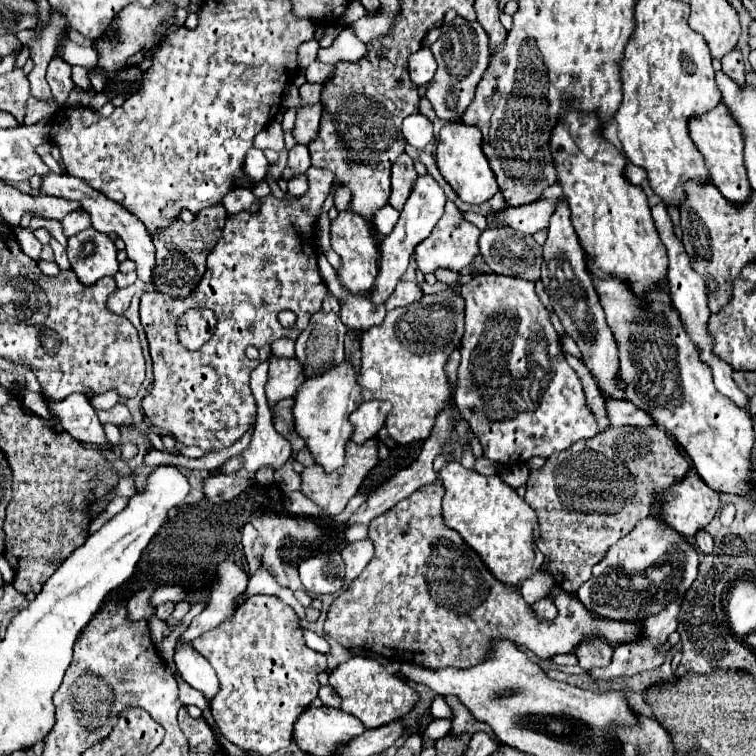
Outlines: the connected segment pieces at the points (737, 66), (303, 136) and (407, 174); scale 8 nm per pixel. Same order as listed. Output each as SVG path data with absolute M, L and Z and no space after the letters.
M732 50L722 58L722 72L726 76L730 76L740 88L746 86L746 82L744 82L744 62L742 62L742 54L738 50Z
M320 102L312 104L312 106L304 106L298 110L296 124L292 130L298 144L310 144L318 136L320 116L322 116L322 104Z
M402 154L396 164L392 166L392 194L388 204L396 210L402 210L402 206L406 204L412 186L416 182L418 174L414 170L414 160L408 154Z

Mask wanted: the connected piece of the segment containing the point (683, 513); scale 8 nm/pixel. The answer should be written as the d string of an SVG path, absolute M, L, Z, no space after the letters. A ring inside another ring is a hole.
M690 468L690 472L686 472L686 476L680 482L676 482L668 490L662 490L656 494L656 508L658 508L658 518L668 528L678 532L686 540L690 540L696 536L698 530L702 530L704 526L710 524L710 520L714 518L714 514L720 508L720 500L718 500L718 494L714 490L710 490L706 486L706 482L694 472L694 468Z

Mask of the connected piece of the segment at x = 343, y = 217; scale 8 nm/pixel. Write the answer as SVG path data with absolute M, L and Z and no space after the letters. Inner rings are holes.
M352 210L340 212L330 224L330 244L342 260L342 266L336 270L340 284L354 296L366 296L378 274L378 244L374 242L374 234L366 228L366 220Z

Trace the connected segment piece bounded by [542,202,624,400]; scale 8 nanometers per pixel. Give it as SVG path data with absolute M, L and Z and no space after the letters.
M560 202L554 216L550 218L548 238L544 242L544 264L542 264L542 284L550 296L554 312L568 330L568 336L578 344L588 370L596 376L602 388L612 396L622 400L624 394L614 386L614 374L618 370L618 348L612 330L606 324L604 310L598 300L598 292L592 284L590 274L586 272L584 252L576 238L576 232L570 224L570 208L566 202Z

